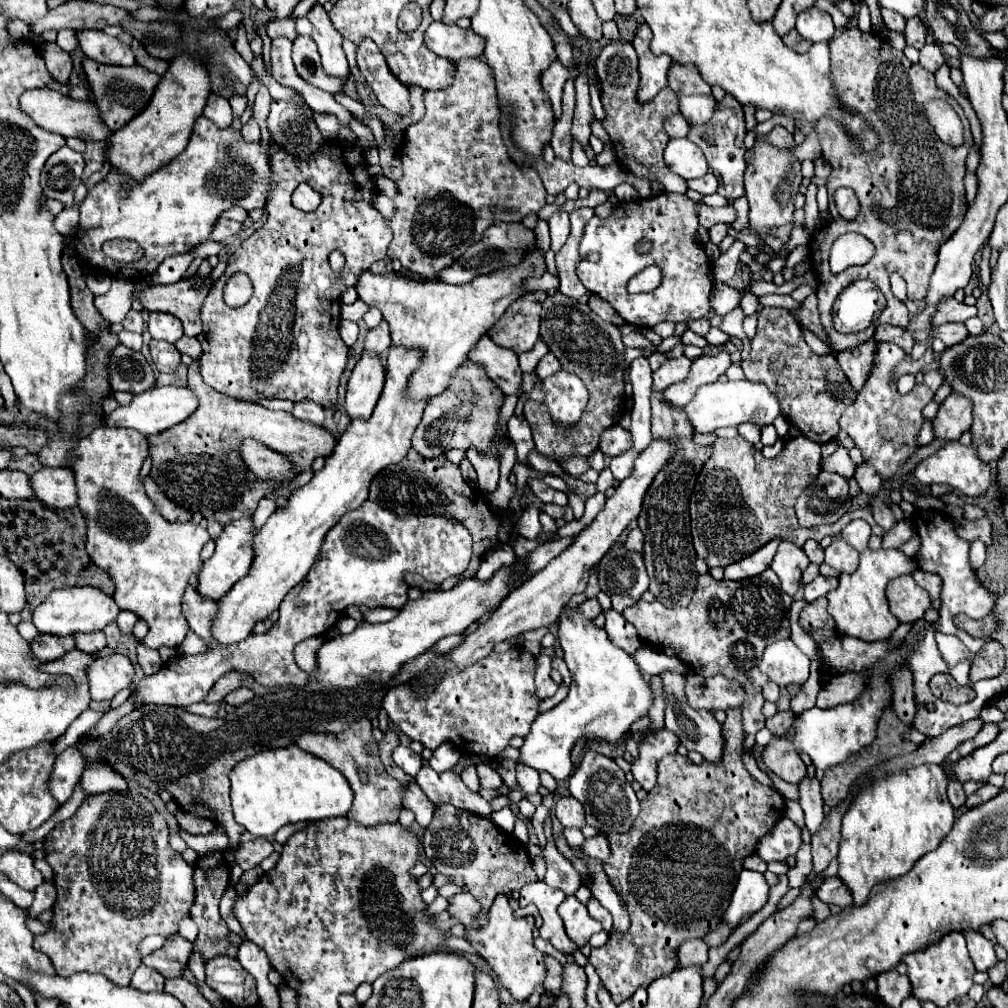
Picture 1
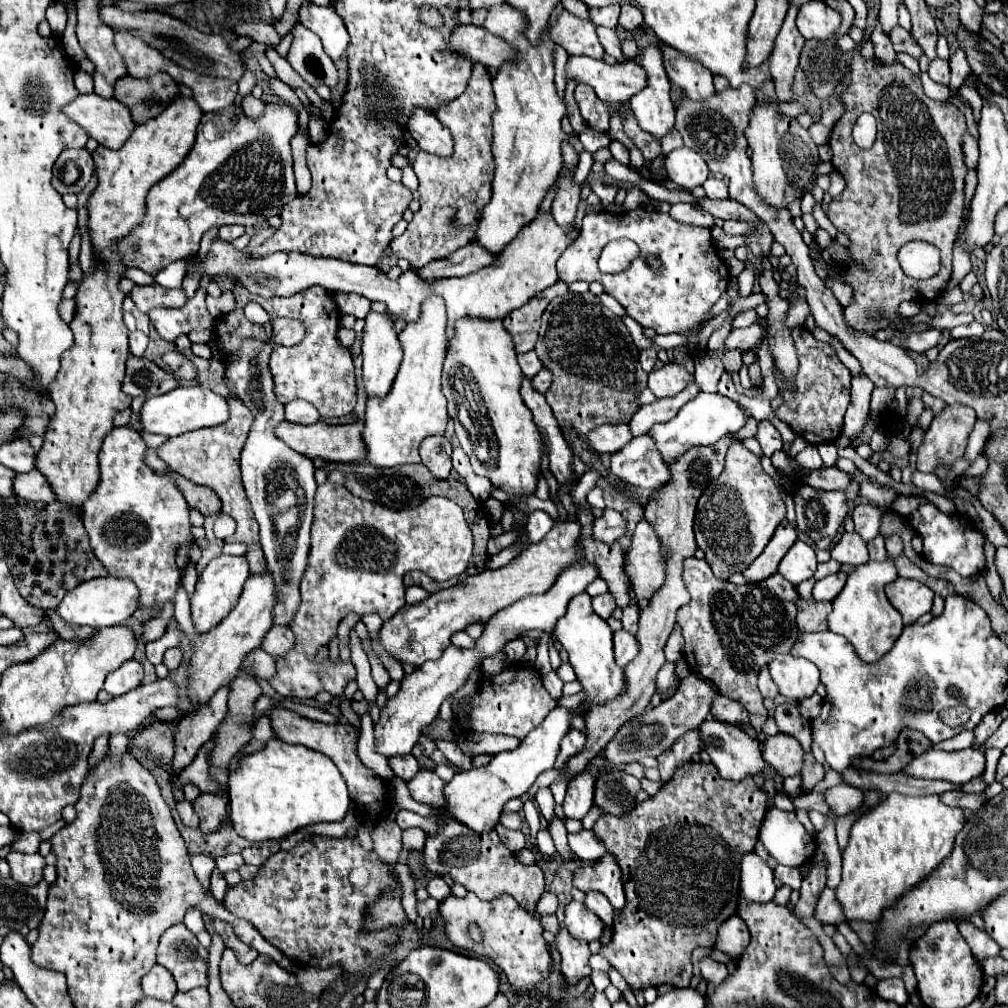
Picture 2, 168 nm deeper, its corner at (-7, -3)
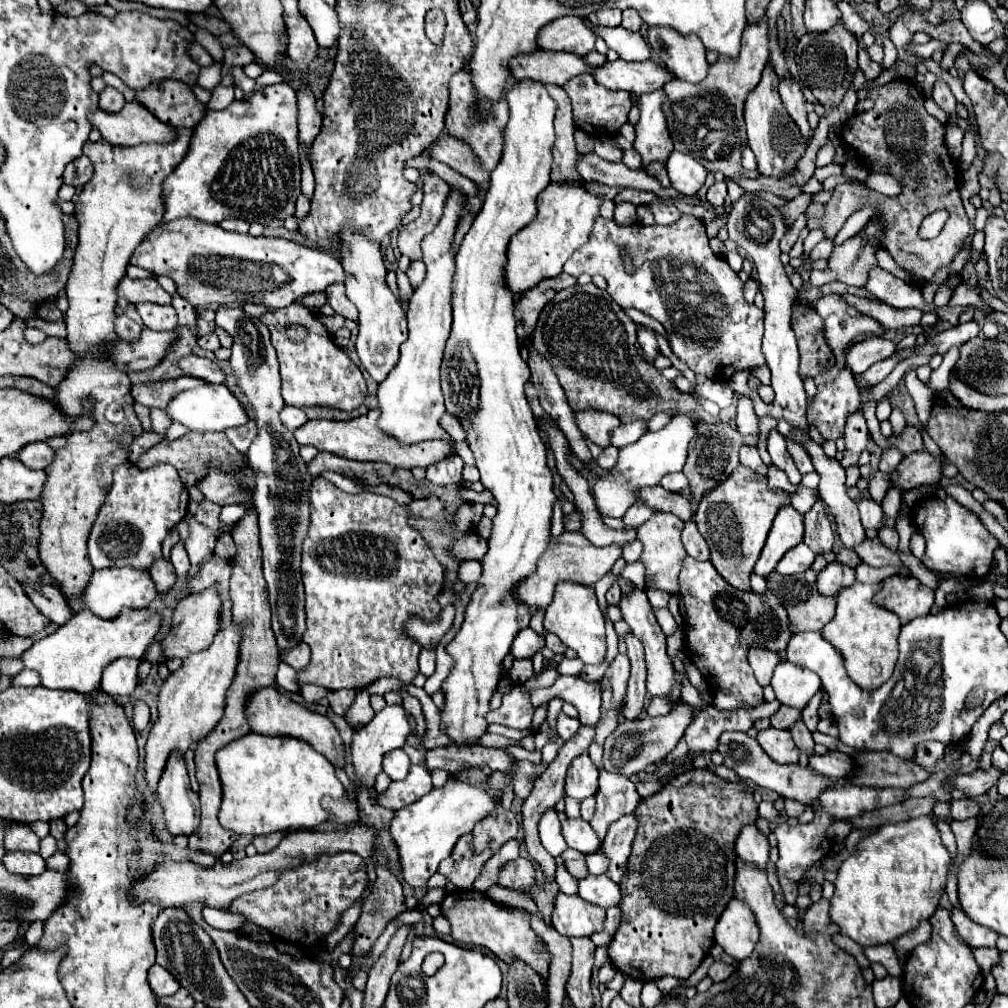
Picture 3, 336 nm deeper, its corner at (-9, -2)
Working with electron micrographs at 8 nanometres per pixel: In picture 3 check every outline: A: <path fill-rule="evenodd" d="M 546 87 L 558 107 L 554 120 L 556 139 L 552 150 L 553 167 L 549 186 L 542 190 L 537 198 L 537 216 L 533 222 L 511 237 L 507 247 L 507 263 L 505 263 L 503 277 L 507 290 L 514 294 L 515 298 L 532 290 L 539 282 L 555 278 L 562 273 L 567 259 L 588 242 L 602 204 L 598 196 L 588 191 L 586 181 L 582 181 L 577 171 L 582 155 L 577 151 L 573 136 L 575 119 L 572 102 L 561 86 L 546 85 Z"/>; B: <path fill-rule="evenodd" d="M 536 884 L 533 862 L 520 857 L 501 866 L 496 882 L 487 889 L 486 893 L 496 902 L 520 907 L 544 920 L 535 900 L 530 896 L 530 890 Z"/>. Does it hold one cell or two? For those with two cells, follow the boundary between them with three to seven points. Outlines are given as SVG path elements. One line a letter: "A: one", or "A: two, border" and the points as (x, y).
A: two, border (581, 181), (565, 183), (550, 182)
B: two, border (496, 882), (503, 887), (529, 893)

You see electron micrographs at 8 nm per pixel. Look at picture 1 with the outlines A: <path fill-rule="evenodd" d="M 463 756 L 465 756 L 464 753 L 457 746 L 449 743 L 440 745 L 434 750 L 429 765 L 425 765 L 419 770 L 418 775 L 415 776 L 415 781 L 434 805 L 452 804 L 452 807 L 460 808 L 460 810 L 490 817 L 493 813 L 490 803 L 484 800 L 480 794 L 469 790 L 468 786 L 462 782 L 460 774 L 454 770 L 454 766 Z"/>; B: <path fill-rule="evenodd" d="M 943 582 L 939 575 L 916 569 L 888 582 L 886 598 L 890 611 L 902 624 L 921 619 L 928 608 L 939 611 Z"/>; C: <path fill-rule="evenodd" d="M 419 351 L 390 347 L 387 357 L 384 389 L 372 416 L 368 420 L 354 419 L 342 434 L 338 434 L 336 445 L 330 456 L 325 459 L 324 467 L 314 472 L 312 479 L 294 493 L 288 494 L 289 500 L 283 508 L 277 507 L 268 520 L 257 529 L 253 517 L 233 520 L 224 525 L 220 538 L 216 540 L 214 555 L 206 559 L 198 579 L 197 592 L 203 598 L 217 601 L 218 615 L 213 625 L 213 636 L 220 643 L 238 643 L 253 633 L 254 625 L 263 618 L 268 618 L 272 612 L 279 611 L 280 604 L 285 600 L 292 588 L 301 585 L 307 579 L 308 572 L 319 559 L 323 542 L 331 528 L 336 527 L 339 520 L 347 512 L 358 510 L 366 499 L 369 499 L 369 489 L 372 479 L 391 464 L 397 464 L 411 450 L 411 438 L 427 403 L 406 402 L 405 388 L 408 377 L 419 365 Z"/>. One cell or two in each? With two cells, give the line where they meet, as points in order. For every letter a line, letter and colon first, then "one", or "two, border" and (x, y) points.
A: two, border (428, 765), (437, 771), (453, 769)
B: two, border (912, 574), (912, 578), (927, 592), (931, 606)
C: two, border (258, 529), (254, 533), (254, 559), (247, 574), (217, 601)

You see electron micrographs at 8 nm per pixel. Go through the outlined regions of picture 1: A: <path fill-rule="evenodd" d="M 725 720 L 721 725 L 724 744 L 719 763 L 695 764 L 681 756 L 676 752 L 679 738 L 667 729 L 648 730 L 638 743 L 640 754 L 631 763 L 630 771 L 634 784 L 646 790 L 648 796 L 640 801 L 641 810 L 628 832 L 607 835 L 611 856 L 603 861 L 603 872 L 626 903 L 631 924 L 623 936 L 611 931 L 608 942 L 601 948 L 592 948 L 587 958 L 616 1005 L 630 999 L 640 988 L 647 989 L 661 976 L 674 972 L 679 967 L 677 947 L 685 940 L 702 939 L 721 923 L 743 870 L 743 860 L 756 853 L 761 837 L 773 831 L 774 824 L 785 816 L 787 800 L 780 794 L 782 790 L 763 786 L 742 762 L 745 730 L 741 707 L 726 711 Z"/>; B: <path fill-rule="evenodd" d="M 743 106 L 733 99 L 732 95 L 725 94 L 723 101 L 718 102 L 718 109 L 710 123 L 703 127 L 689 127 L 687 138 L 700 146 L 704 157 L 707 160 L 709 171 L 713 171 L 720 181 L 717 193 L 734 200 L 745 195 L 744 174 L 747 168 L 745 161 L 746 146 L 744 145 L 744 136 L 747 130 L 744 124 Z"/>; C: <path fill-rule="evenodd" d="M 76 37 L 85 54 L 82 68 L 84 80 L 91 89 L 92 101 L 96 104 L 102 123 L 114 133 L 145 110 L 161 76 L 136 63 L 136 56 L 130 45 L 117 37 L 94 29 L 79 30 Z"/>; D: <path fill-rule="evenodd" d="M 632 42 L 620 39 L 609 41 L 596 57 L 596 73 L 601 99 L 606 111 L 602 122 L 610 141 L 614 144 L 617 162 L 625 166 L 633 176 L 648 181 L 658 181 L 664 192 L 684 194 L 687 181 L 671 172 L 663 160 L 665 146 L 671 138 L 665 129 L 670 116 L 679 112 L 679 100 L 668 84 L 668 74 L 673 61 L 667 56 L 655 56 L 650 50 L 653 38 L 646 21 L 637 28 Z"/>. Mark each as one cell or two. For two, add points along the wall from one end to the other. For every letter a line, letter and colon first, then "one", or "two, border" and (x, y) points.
A: two, border (675, 752), (665, 754), (656, 763), (656, 780), (649, 789), (649, 792)
B: one
C: two, border (84, 55), (102, 63), (124, 66), (135, 63)
D: two, border (631, 42), (639, 73), (637, 98), (641, 102), (647, 101), (663, 87), (668, 87)

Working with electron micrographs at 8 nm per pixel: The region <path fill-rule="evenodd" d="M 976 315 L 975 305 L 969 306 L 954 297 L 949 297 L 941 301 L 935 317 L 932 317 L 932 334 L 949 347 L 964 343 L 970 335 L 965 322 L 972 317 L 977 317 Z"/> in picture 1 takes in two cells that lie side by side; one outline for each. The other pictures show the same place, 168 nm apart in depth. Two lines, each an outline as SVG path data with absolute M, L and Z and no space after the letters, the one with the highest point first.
M949 297L939 304L935 317L932 317L932 323L933 327L952 322L965 323L970 318L977 317L976 315L975 305L969 306L954 299L954 297Z
M945 323L940 326L932 327L932 334L935 338L940 338L946 346L956 346L964 343L964 340L970 335L965 323Z

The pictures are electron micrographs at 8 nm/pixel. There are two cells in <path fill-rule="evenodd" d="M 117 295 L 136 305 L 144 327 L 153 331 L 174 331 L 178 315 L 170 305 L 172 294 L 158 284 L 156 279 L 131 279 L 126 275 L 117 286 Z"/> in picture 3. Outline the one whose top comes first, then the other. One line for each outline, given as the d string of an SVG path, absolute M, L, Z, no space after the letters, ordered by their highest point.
M126 275L117 286L117 295L126 298L131 304L162 303L170 304L172 294L169 294L158 284L156 279L131 279Z
M138 303L136 308L146 328L153 331L174 331L178 327L177 311L170 304Z

